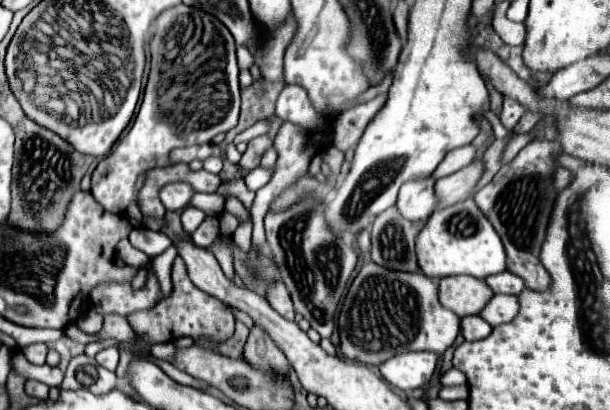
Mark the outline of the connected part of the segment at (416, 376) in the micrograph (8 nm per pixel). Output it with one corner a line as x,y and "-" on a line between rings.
428,351
418,353
400,353
380,365
382,377
392,385
406,393
426,385
436,369
438,355

